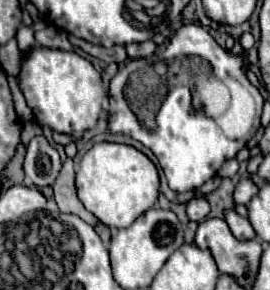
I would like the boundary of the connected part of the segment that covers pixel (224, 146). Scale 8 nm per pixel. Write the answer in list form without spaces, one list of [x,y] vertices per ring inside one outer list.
[[[124,66],[118,70],[118,74],[110,80],[110,110],[108,110],[108,130],[112,134],[126,134],[146,148],[152,150],[152,154],[158,158],[160,168],[166,174],[168,186],[174,192],[188,192],[204,184],[206,180],[214,178],[222,164],[230,158],[234,158],[244,146],[244,142],[230,142],[224,132],[220,130],[215,121],[208,118],[202,112],[192,114],[192,92],[188,88],[174,88],[166,96],[164,106],[158,110],[158,130],[148,132],[140,126],[132,110],[126,106],[122,88],[124,88]]]

